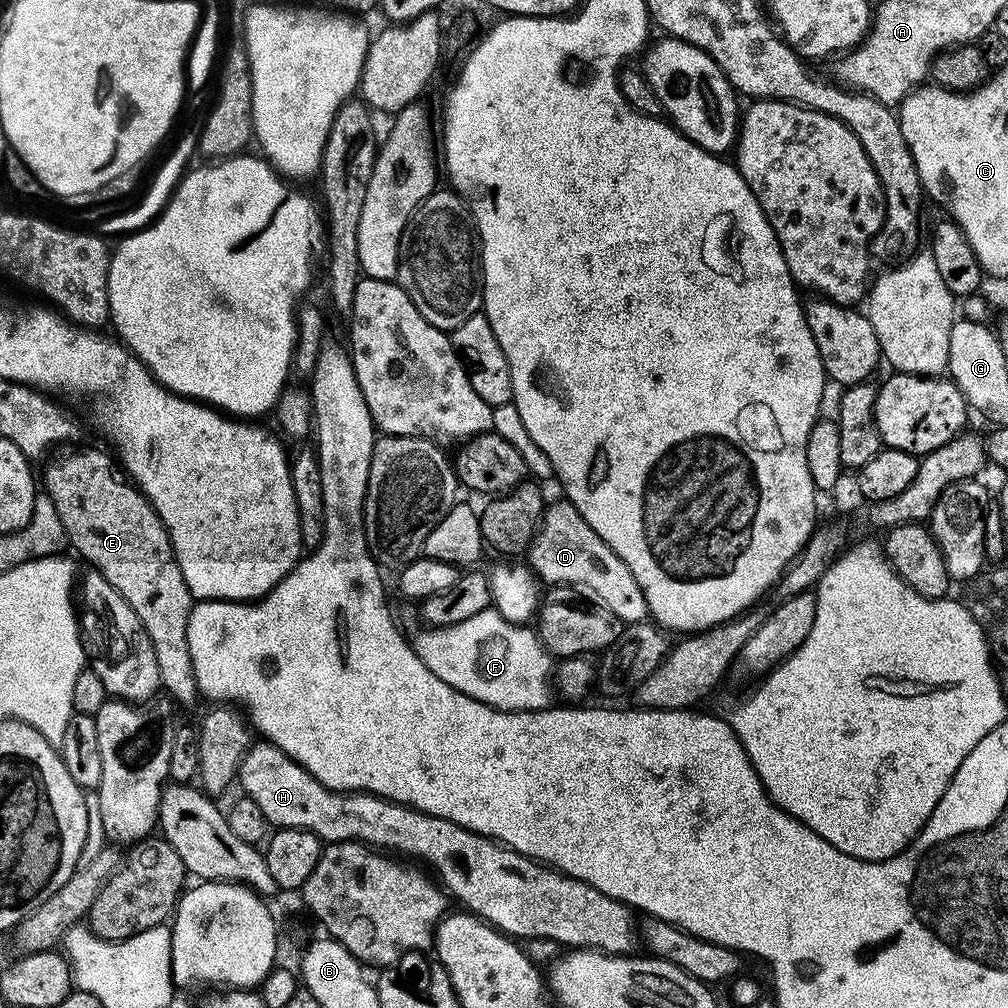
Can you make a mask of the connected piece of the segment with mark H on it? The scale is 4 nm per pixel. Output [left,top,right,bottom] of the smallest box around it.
[238,743,638,956]

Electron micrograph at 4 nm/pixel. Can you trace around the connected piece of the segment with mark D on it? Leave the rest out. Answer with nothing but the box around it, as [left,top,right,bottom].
[526,500,649,624]

